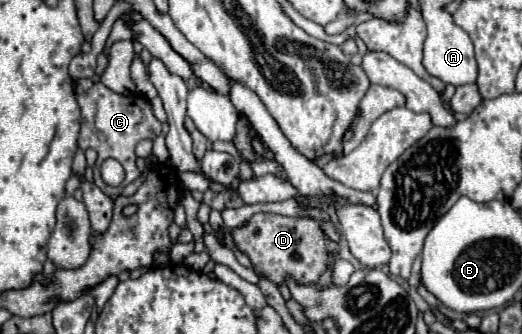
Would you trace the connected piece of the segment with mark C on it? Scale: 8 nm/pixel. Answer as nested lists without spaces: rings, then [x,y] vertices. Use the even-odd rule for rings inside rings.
[[[102,82],[94,84],[88,92],[78,94],[78,106],[82,110],[82,130],[80,130],[78,146],[80,146],[80,150],[92,148],[92,150],[98,152],[98,160],[94,164],[94,182],[96,182],[96,186],[104,194],[118,196],[130,182],[134,182],[134,180],[140,178],[140,172],[136,168],[136,154],[134,154],[136,144],[140,140],[144,140],[144,138],[154,140],[160,134],[162,124],[152,114],[152,108],[150,108],[150,102],[148,100],[144,100],[142,96],[136,96],[136,94],[130,94],[130,96],[116,94],[110,88],[106,88]],[[108,158],[118,160],[122,164],[122,168],[126,170],[124,182],[120,186],[116,186],[116,188],[114,186],[108,186],[102,180],[102,176],[100,176],[100,166]]]

